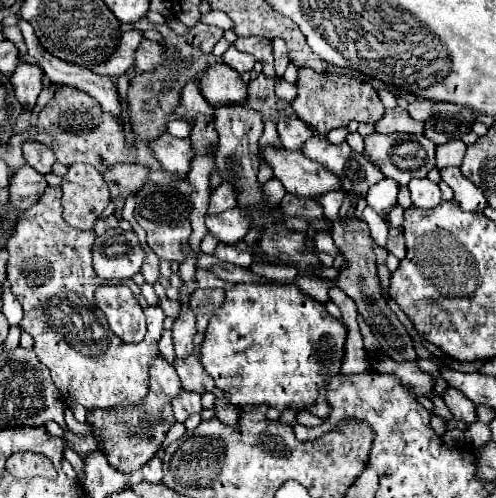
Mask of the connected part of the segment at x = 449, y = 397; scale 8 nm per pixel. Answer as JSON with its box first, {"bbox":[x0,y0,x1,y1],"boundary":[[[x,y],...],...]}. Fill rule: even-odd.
{"bbox":[443,388,477,424],"boundary":[[[447,388],[443,394],[443,400],[447,404],[447,408],[451,410],[451,414],[455,416],[455,420],[461,420],[465,424],[473,424],[477,420],[477,412],[475,412],[475,404],[465,398],[459,390],[455,388]]]}

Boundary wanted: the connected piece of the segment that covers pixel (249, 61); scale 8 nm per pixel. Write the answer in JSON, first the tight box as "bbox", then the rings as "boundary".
{"bbox":[225,46,255,72],"boundary":[[[229,46],[229,50],[227,50],[227,54],[225,54],[225,58],[227,58],[227,66],[231,66],[231,68],[235,68],[237,72],[247,72],[247,70],[253,70],[253,64],[255,64],[255,58],[251,56],[251,54],[245,54],[245,52],[239,52],[237,48],[233,48],[233,46]]]}

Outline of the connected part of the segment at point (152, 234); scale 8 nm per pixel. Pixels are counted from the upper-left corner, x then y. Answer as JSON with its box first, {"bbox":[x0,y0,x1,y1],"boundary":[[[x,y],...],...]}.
{"bbox":[135,182,193,260],"boundary":[[[147,182],[141,192],[135,196],[135,220],[143,226],[147,232],[147,246],[161,258],[161,260],[185,260],[193,250],[189,248],[189,236],[191,236],[191,222],[189,222],[189,196],[181,194],[179,190],[157,190],[153,182]]]}

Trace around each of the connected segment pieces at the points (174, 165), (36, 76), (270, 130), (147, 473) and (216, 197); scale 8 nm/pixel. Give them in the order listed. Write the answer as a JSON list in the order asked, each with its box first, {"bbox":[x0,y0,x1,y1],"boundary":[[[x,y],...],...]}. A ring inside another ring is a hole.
[{"bbox":[149,134,191,174],"boundary":[[[171,134],[159,136],[157,142],[149,144],[155,152],[155,158],[161,162],[161,166],[169,172],[187,174],[189,162],[191,162],[191,142],[189,138],[175,138]]]},{"bbox":[11,62,45,110],"boundary":[[[23,62],[15,68],[11,80],[15,86],[15,96],[25,110],[31,110],[35,106],[35,100],[43,90],[43,76],[45,74],[37,64]]]},{"bbox":[259,122,282,148],"boundary":[[[265,122],[262,136],[259,140],[259,146],[271,146],[274,148],[282,147],[276,125],[273,122]]]},{"bbox":[143,456,163,482],"boundary":[[[153,456],[145,466],[143,466],[143,476],[147,482],[161,482],[163,478],[163,468],[161,468],[161,458]]]},{"bbox":[209,184,237,214],"boundary":[[[221,184],[213,190],[213,194],[209,196],[209,214],[221,214],[227,208],[235,208],[237,200],[235,200],[235,192],[229,184]]]}]

